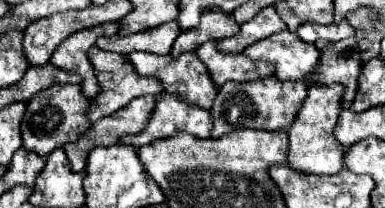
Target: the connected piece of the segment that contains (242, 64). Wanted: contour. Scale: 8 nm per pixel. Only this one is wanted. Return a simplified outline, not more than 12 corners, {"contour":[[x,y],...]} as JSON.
{"contour":[[216,42],[194,52],[216,88],[266,78],[274,66],[244,54],[220,54]]}

